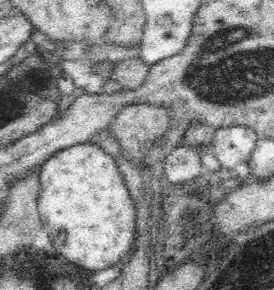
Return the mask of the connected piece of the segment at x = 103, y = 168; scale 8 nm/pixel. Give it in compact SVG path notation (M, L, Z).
M81 142L51 154L39 175L38 213L53 246L69 260L90 271L103 270L124 261L135 240L135 205L112 156L93 142Z

